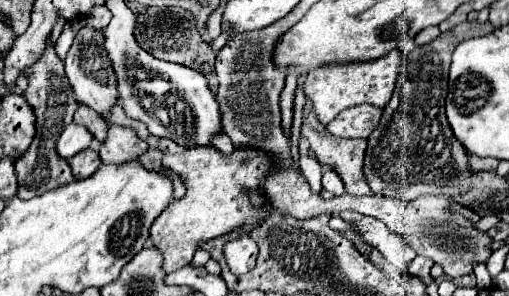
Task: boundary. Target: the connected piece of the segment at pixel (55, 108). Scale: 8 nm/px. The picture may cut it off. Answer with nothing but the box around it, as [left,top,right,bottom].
[16,42,78,198]

